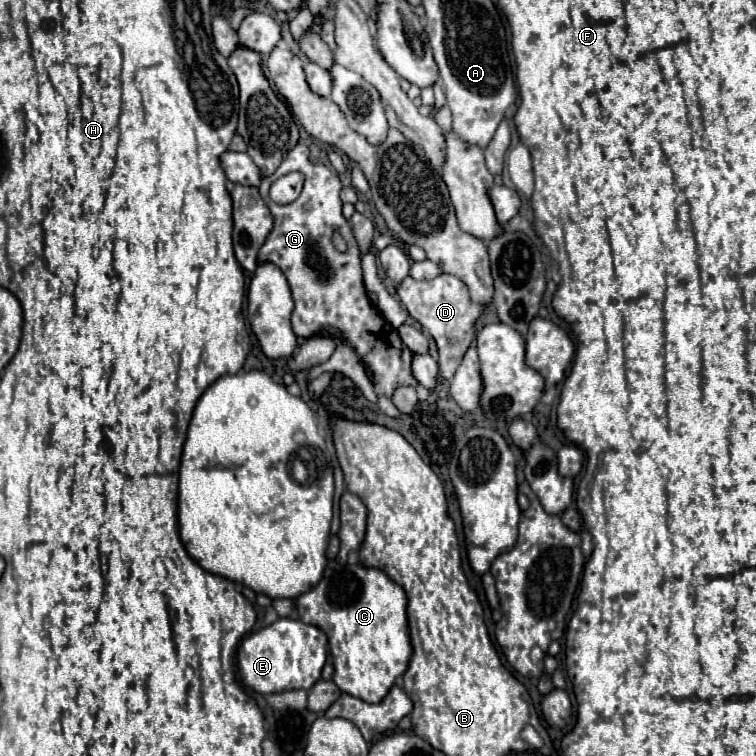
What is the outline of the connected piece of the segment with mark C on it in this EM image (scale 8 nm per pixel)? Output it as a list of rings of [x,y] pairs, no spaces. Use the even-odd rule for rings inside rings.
[[[347,565],[343,567],[343,571],[333,575],[333,579],[321,579],[321,583],[313,591],[297,597],[297,613],[301,621],[319,627],[329,637],[329,647],[335,667],[333,675],[335,685],[343,693],[363,699],[367,703],[379,703],[409,667],[413,645],[409,637],[409,623],[405,609],[407,609],[407,595],[403,587],[393,583],[383,571],[367,569],[363,565]]]

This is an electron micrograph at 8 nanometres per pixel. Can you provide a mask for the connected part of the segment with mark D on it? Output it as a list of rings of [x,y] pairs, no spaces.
[[[441,273],[435,279],[429,281],[417,281],[413,277],[407,277],[403,283],[397,285],[397,295],[409,315],[423,325],[425,331],[431,333],[431,337],[437,341],[439,349],[439,371],[445,379],[451,379],[461,365],[461,359],[469,345],[475,339],[475,321],[481,317],[485,305],[471,301],[467,285],[457,279],[455,275]]]

